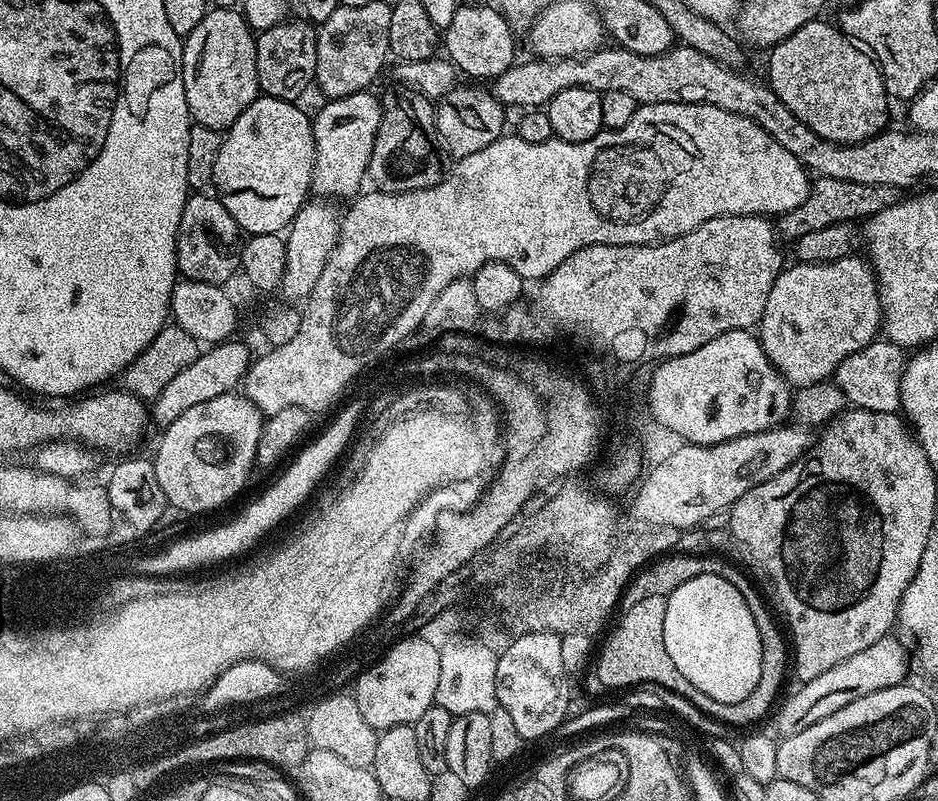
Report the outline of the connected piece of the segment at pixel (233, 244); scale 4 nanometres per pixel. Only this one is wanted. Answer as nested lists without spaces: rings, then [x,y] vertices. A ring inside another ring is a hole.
[[[196,192],[189,195],[183,208],[179,234],[176,236],[176,266],[187,280],[224,286],[241,269],[242,233],[219,197],[208,194]]]

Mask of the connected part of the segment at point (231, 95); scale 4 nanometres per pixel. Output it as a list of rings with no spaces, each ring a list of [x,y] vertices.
[[[213,7],[190,30],[190,34],[183,37],[184,53],[182,54],[182,82],[186,90],[186,106],[188,115],[195,123],[210,126],[210,130],[223,133],[254,102],[260,92],[256,77],[256,36],[254,30],[244,21],[243,11],[232,8]]]

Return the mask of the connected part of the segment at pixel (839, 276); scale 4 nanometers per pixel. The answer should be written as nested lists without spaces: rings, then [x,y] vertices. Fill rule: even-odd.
[[[849,254],[825,264],[793,263],[793,268],[785,267],[781,271],[770,290],[770,298],[766,298],[766,310],[758,325],[758,339],[768,361],[793,389],[827,381],[841,362],[871,344],[881,331],[882,309],[876,273],[867,259],[856,255]]]

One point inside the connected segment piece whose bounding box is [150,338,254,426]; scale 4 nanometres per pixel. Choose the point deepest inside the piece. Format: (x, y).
(220, 368)

